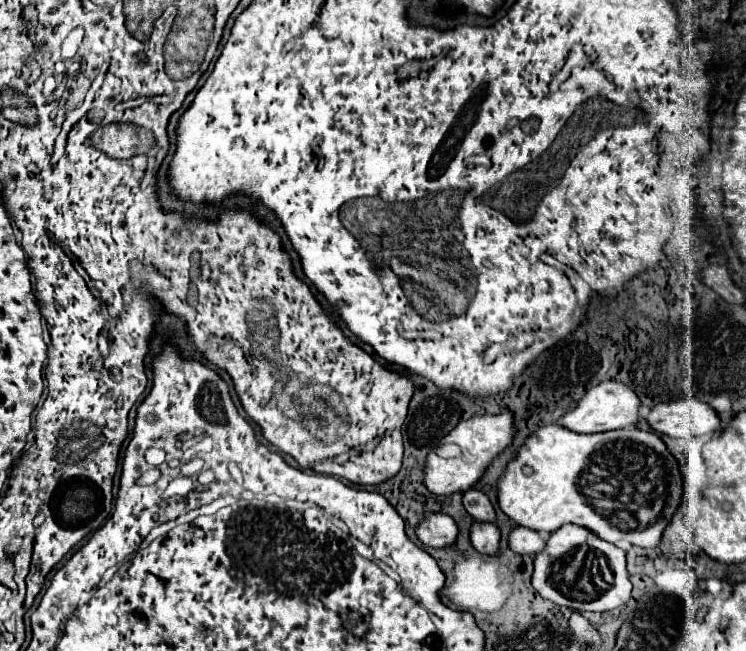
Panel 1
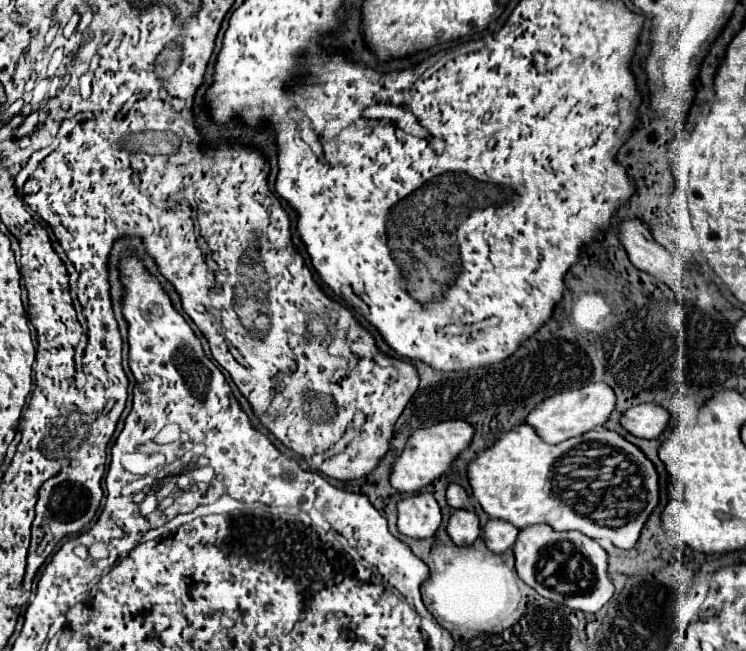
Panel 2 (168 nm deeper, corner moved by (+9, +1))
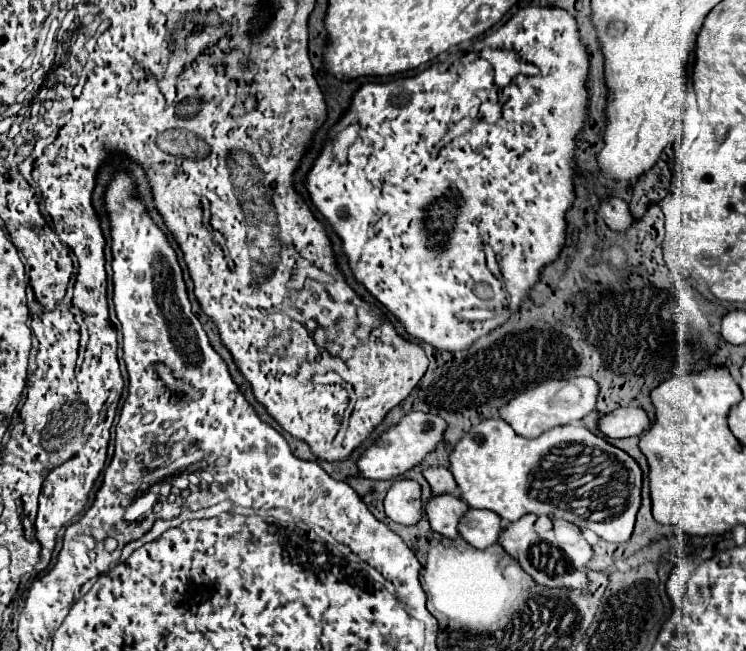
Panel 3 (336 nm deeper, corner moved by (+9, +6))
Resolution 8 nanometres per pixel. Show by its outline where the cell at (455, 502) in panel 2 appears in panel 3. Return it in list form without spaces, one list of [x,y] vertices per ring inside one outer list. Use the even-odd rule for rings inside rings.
[[[426,468],[422,470],[422,476],[430,484],[432,494],[446,494],[446,492],[456,490],[456,482],[448,468]]]

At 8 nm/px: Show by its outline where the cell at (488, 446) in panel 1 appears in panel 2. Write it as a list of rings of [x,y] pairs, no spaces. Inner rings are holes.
[[[444,421],[434,427],[418,429],[408,439],[406,449],[396,459],[396,463],[392,467],[390,483],[398,491],[410,491],[410,493],[422,491],[424,487],[432,485],[436,479],[440,479],[452,467],[454,459],[470,445],[472,437],[474,437],[474,425],[468,421]]]

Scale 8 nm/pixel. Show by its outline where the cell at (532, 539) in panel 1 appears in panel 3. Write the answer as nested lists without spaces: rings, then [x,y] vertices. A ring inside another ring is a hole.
[[[470,508],[462,518],[460,518],[460,524],[458,524],[458,534],[474,548],[486,548],[486,546],[492,546],[498,542],[498,534],[502,532],[502,520],[498,518],[498,514],[490,512],[490,510],[476,510],[476,508]]]

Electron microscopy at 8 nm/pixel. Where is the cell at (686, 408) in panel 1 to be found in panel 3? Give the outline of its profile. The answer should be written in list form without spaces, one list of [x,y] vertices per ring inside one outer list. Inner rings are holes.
[[[626,406],[618,408],[598,420],[598,430],[604,438],[628,438],[628,436],[640,436],[644,430],[648,430],[650,422],[642,408],[638,406]]]

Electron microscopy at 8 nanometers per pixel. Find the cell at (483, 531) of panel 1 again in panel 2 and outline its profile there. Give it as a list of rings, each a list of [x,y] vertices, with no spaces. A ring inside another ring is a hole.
[[[460,509],[460,511],[454,511],[450,521],[448,521],[448,527],[446,527],[450,539],[456,543],[456,545],[470,545],[478,539],[480,535],[480,525],[478,525],[478,515],[474,511],[466,511],[466,509]]]

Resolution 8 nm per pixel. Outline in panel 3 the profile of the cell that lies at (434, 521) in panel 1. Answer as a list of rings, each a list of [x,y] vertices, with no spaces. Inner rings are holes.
[[[396,480],[384,498],[386,516],[398,524],[410,526],[424,516],[420,502],[420,486],[414,480]]]

